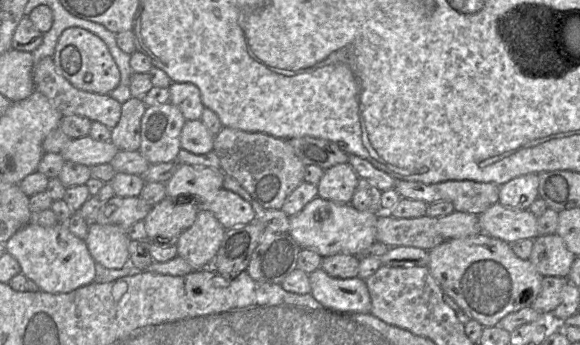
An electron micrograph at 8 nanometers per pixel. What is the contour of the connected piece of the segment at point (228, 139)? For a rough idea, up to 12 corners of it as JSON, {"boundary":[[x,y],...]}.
{"boundary":[[223,126],[220,170],[265,209],[304,181],[286,139]]}

